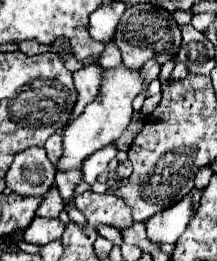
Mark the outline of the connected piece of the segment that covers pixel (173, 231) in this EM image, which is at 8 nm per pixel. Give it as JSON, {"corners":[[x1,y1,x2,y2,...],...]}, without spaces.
{"corners":[[185,195,181,201,147,221,147,237,153,243,173,243,185,231,185,225,191,221,191,217,193,201,191,195]]}

